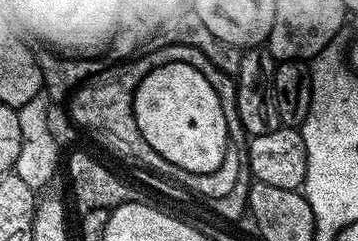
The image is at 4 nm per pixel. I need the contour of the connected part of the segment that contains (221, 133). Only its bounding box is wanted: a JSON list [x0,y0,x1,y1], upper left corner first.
[134,63,229,175]

